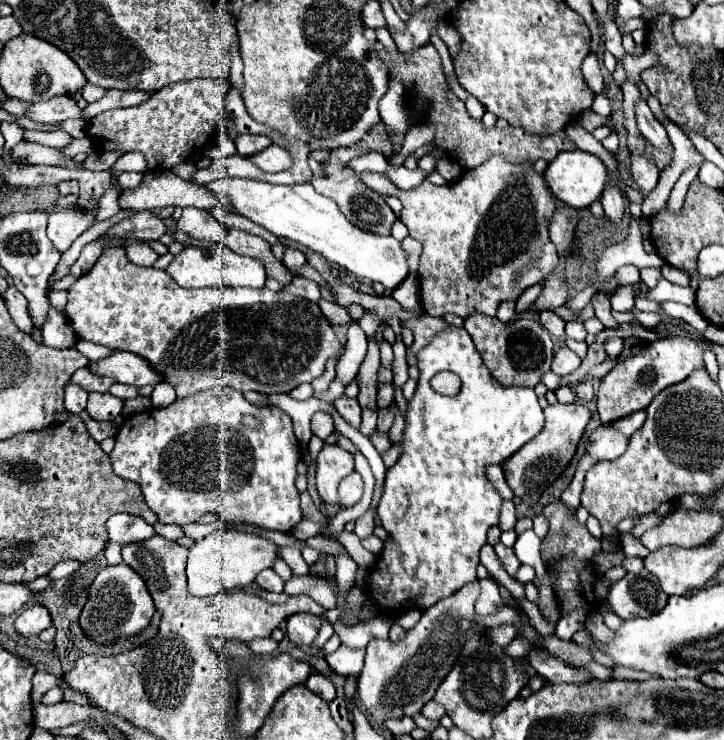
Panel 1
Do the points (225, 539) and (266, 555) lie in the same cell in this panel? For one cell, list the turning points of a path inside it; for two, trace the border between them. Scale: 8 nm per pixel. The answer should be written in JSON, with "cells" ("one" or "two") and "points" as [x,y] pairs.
{"cells":"one","points":[[263,554]]}

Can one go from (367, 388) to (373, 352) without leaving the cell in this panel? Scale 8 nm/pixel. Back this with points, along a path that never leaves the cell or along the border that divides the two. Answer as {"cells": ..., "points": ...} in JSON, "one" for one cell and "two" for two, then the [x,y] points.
{"cells":"one","points":[[368,370]]}

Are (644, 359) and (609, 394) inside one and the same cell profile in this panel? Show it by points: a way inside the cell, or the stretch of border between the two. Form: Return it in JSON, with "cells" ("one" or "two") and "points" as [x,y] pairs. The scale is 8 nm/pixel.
{"cells":"one","points":[[629,379]]}

